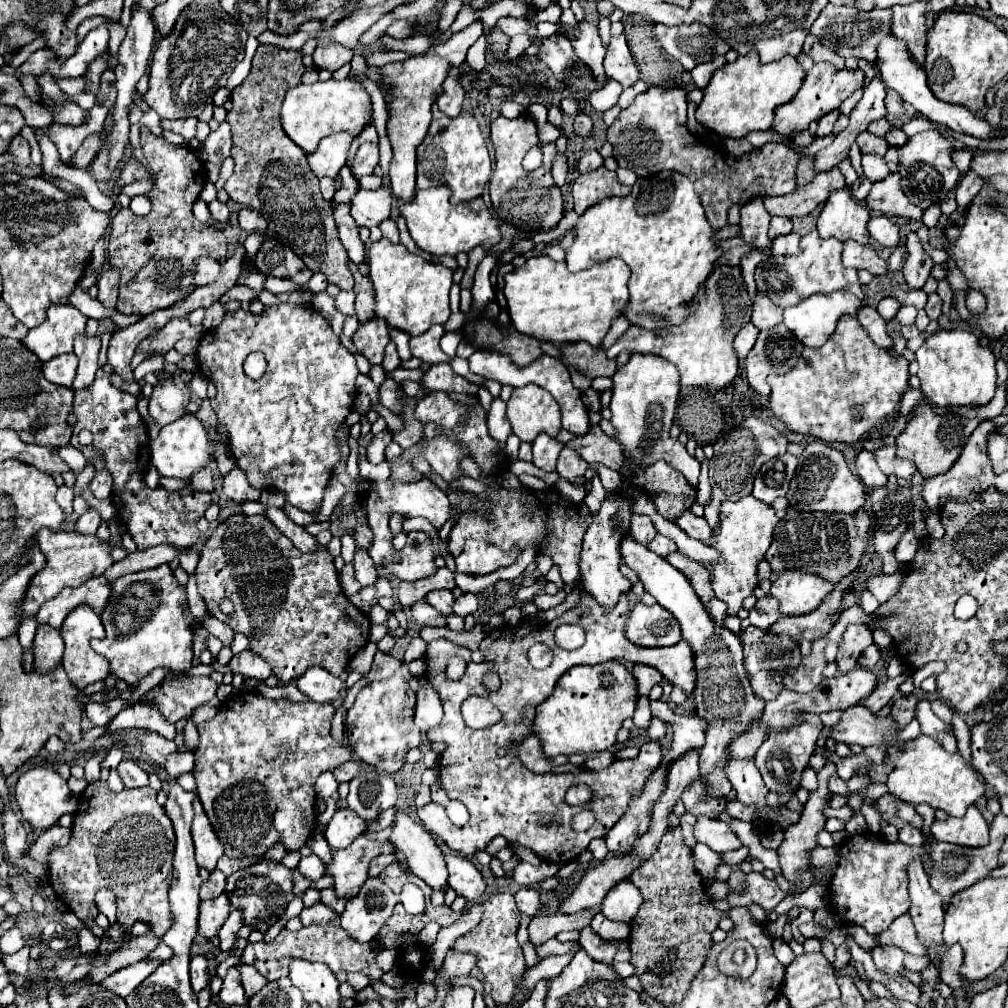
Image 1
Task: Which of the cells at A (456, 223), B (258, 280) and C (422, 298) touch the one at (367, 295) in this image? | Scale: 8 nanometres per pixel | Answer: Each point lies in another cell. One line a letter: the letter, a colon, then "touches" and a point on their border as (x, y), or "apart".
A: apart
B: apart
C: touches (374, 295)

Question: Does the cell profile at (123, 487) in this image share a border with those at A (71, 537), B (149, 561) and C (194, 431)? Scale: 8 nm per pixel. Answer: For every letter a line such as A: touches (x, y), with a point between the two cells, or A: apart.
A: apart
B: touches (160, 544)
C: touches (149, 451)

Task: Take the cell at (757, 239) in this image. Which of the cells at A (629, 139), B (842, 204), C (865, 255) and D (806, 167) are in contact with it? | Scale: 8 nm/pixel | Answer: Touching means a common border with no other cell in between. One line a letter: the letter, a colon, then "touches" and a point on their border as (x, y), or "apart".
A: touches (750, 199)
B: apart
C: apart
D: apart

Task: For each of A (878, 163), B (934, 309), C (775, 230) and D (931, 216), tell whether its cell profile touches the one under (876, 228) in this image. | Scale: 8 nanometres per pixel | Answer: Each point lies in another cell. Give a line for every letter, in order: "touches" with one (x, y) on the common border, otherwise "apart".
A: apart
B: apart
C: apart
D: apart

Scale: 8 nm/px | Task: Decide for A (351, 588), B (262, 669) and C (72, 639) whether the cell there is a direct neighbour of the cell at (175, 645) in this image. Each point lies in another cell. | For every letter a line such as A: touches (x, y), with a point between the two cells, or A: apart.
A: apart
B: apart
C: touches (98, 639)

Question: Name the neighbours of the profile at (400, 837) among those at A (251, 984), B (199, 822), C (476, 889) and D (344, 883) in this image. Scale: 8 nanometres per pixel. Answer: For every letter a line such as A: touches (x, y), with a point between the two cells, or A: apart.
A: apart
B: apart
C: touches (447, 870)
D: touches (393, 845)

